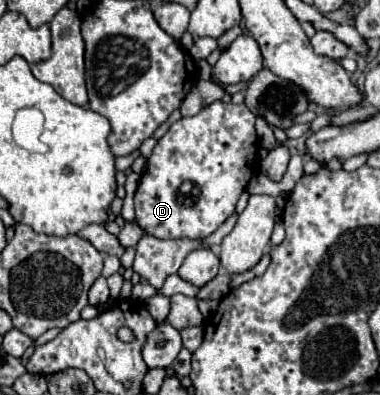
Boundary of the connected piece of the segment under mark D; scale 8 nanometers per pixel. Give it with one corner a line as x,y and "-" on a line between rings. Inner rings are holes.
215,101
213,105
205,107
199,115
193,115
193,117
183,117
179,121
175,121
169,131
159,139
159,143
155,145
153,149
153,155
149,157
149,163
147,163
147,171
143,173
141,181
139,181
139,187
135,191
135,215
137,215
137,225
147,231
149,235
157,237
157,239
205,239
209,237
213,231
217,231
217,227
235,213
235,203
239,199
239,195
245,191
247,183
251,181
251,177
255,177
255,171
259,167
259,137
257,137
257,131
255,131
255,115
245,107
245,105
235,105
235,103
223,103
223,101
-
189,181
193,183
193,189
189,193
183,193
181,191
181,185

